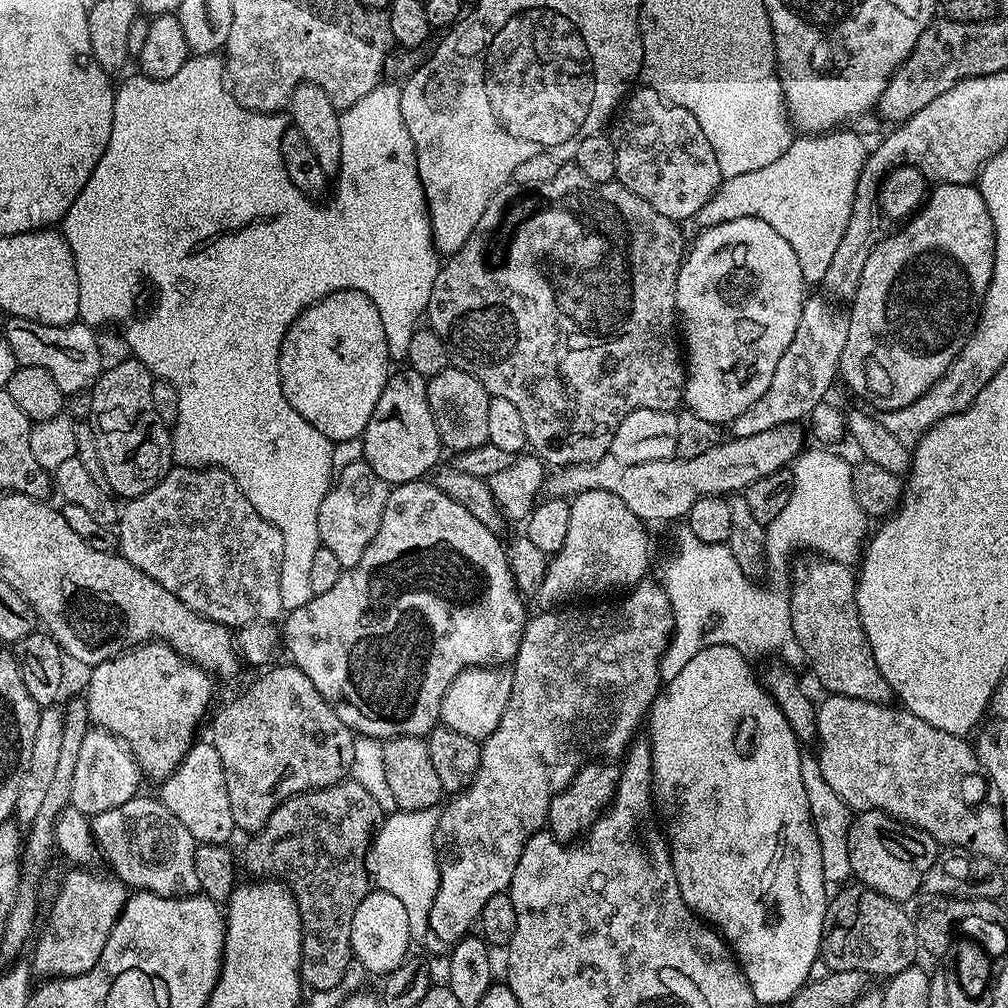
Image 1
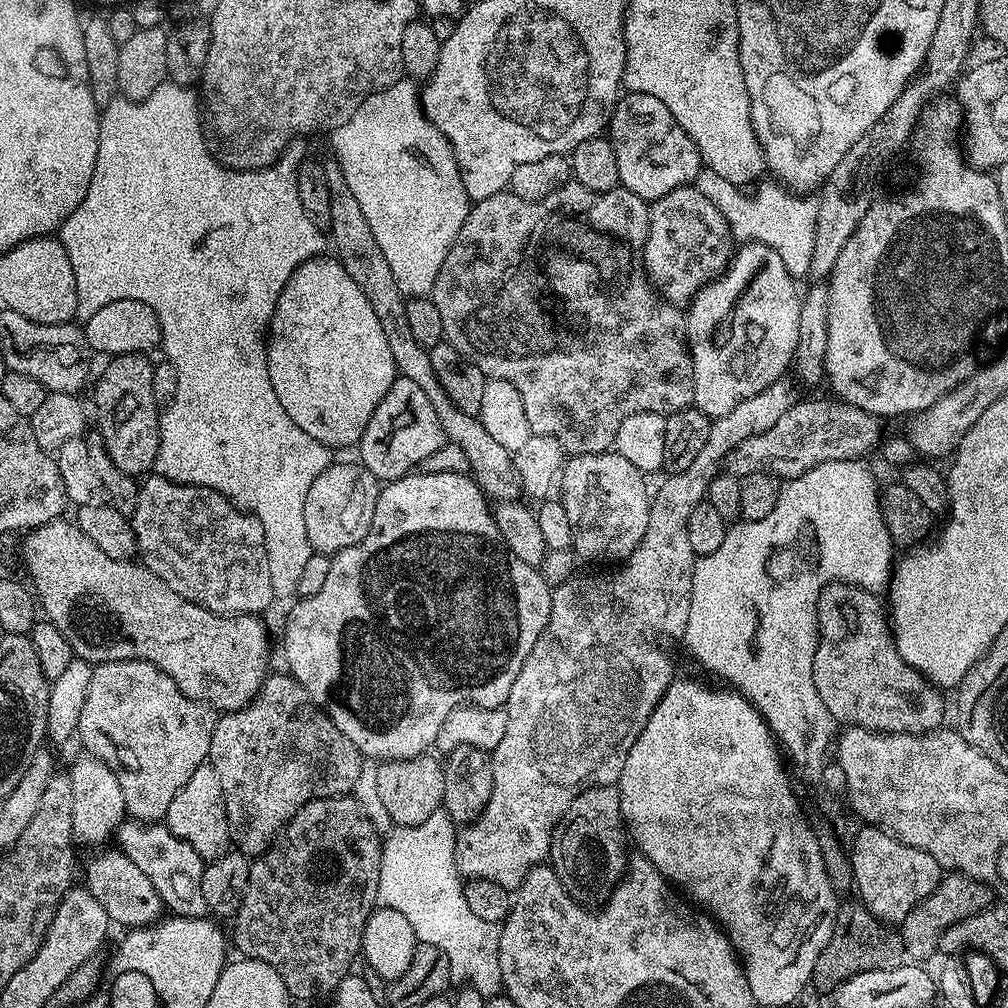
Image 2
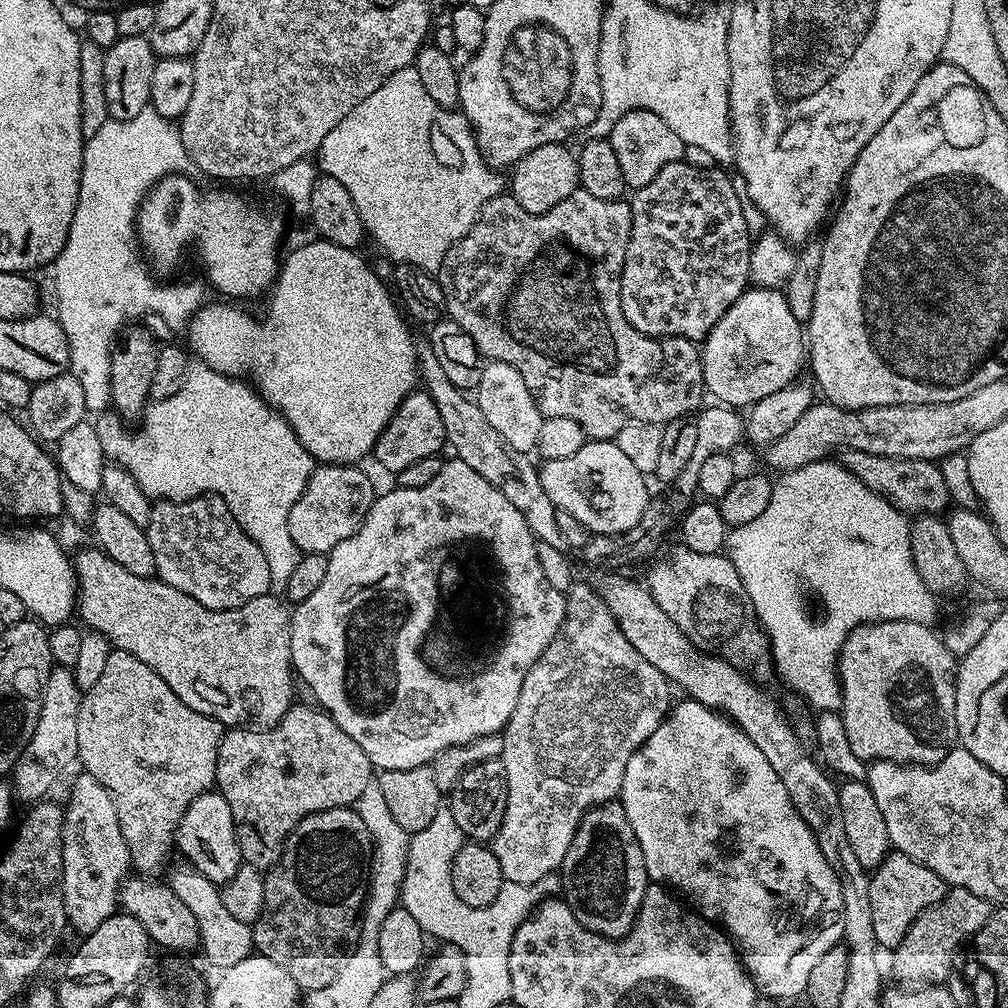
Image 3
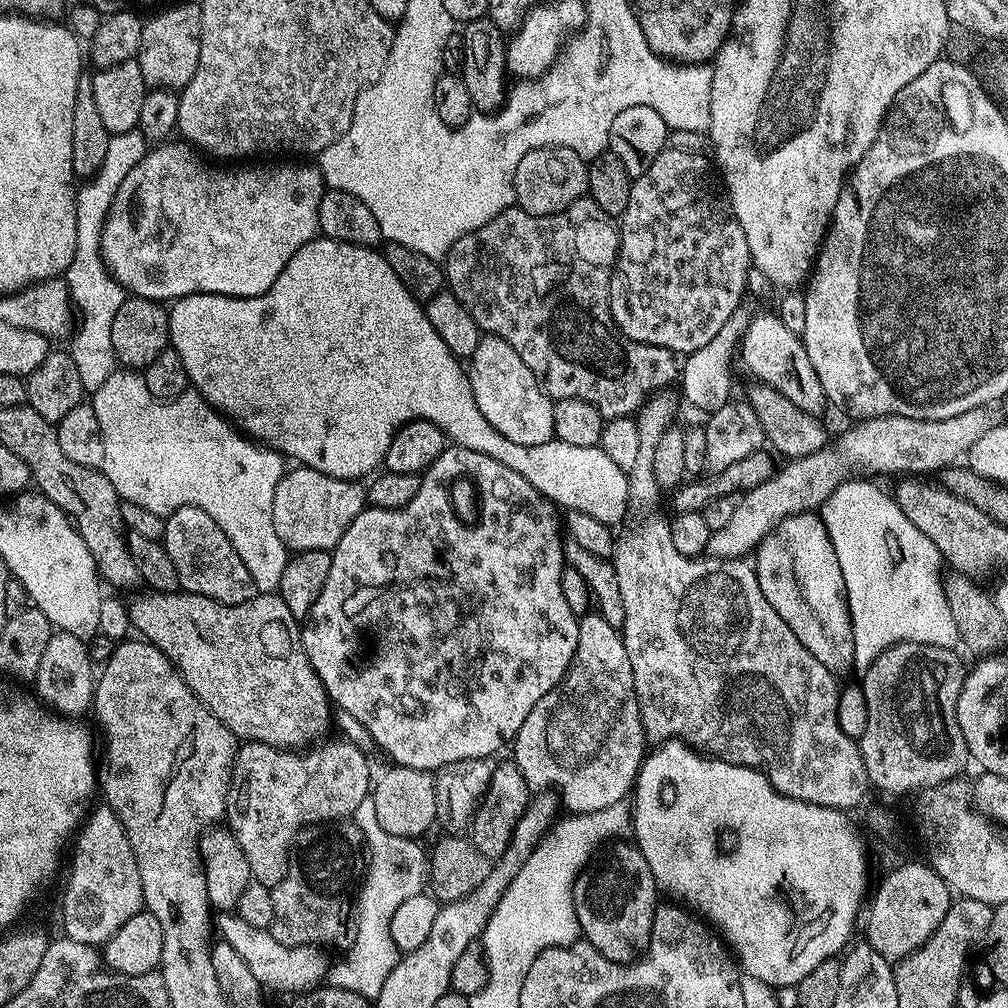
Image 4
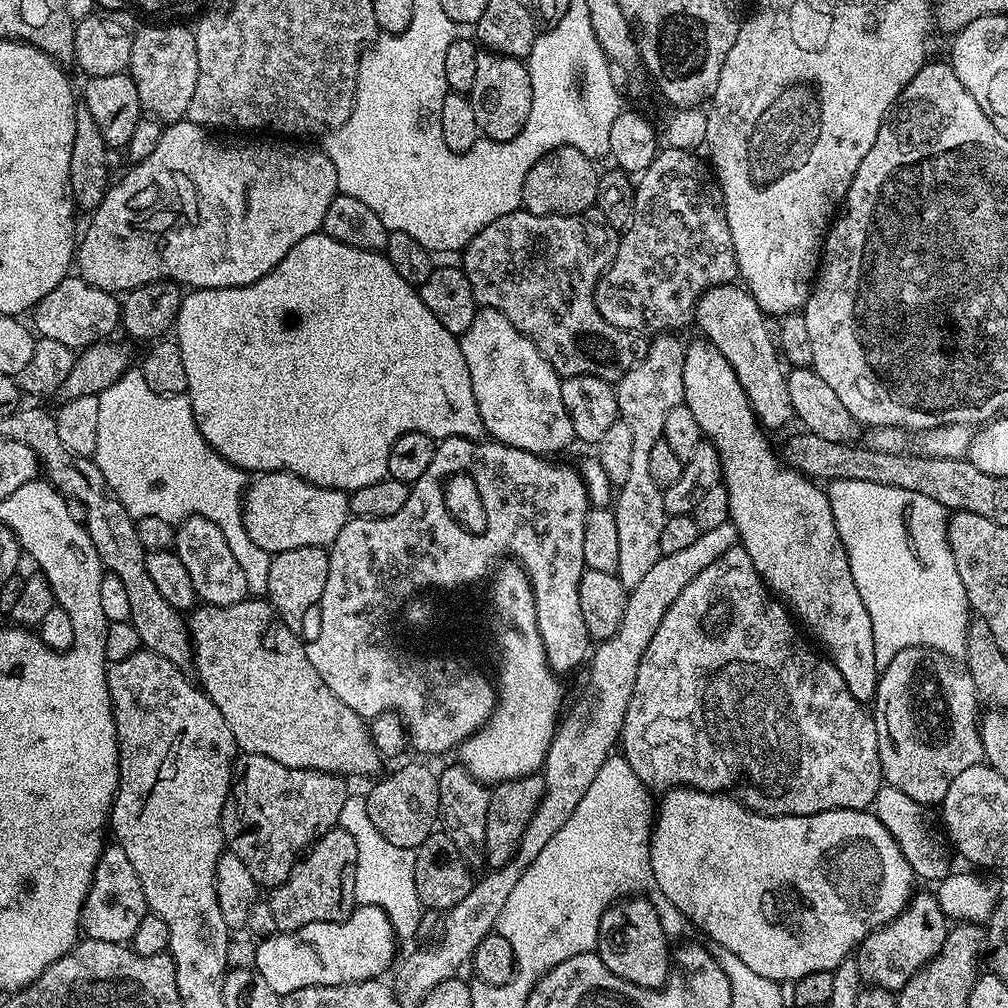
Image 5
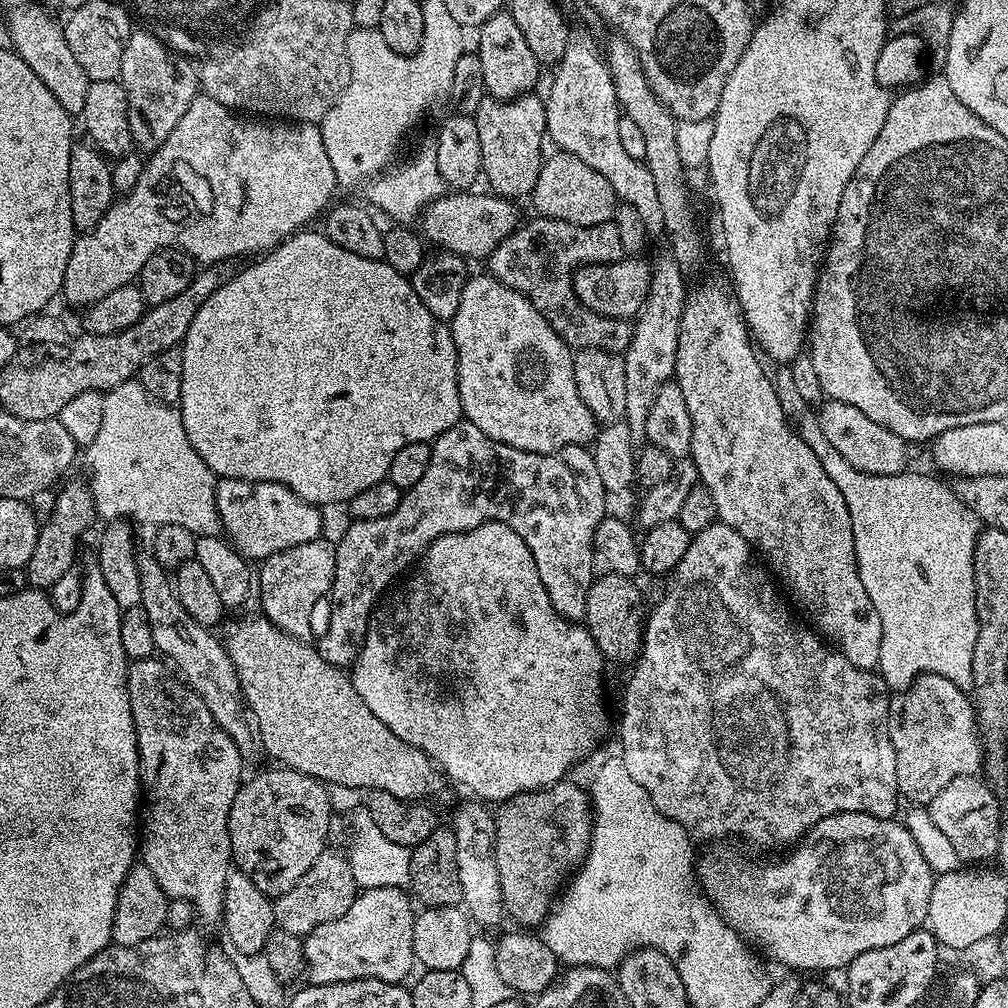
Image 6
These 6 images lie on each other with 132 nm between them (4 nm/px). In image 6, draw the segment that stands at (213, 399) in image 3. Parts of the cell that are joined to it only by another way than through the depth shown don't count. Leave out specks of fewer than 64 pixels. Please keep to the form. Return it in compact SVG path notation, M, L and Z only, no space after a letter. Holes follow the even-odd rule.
M139 379L127 380L122 386L114 386L104 393L102 427L98 429L98 438L87 445L86 452L88 468L92 471L92 497L96 515L101 521L125 520L137 529L150 528L149 530L163 524L184 526L195 537L221 535L216 506L216 473L210 470L210 466L206 466L206 462L202 462L202 458L198 458L198 450L190 446L179 407L155 400L142 387Z

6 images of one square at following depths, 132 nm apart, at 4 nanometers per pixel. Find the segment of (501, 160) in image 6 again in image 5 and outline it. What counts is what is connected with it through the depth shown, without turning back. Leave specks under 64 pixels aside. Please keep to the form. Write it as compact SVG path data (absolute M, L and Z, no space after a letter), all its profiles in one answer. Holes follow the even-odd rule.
M487 50L477 51L476 61L478 66L474 69L474 86L470 99L474 106L477 129L490 140L514 138L522 130L522 126L526 126L526 118L530 118L532 109L528 65L523 59Z

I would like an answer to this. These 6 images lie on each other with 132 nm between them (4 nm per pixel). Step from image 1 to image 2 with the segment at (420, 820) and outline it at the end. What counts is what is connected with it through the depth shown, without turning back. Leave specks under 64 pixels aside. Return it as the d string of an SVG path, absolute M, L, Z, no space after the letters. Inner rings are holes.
M441 810L430 814L426 822L418 826L396 826L383 837L380 850L380 873L378 874L377 901L390 910L398 910L398 914L406 917L406 922L414 926L417 941L430 946L438 946L446 954L448 965L452 971L451 979L464 980L467 987L478 990L484 997L501 995L504 983L498 966L498 942L500 928L490 922L482 922L466 906L464 884L455 867L450 866L450 832L448 836L450 817Z

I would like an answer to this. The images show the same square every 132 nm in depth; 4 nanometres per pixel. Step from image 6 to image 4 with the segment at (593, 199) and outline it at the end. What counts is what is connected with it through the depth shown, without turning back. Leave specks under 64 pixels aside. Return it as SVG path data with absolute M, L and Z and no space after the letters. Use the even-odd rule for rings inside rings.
M549 146L530 150L514 174L516 204L535 216L549 216L566 210L576 200L588 196L588 164L574 150Z

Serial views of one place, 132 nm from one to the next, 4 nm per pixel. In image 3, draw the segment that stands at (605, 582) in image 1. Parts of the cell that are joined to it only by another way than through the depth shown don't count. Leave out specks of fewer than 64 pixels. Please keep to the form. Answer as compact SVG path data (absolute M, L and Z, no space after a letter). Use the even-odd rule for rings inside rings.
M588 440L580 447L578 454L570 454L570 458L544 460L539 469L542 490L550 494L557 509L566 514L574 514L574 518L578 518L578 522L582 522L582 526L586 526L592 534L617 536L630 530L638 524L650 503L648 484L644 481L647 480L645 473L639 472L612 440Z

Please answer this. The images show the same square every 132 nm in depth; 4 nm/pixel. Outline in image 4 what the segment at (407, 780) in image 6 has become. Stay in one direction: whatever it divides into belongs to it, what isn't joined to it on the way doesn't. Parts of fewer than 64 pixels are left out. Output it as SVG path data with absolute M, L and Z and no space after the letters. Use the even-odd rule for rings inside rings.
M144 590L126 605L129 625L166 654L186 686L241 741L300 750L329 735L328 692L314 666L310 666L308 656L299 647L292 648L292 640L294 644L298 636L298 620L286 610L280 595L257 594L241 604L220 604L202 594L183 590Z

